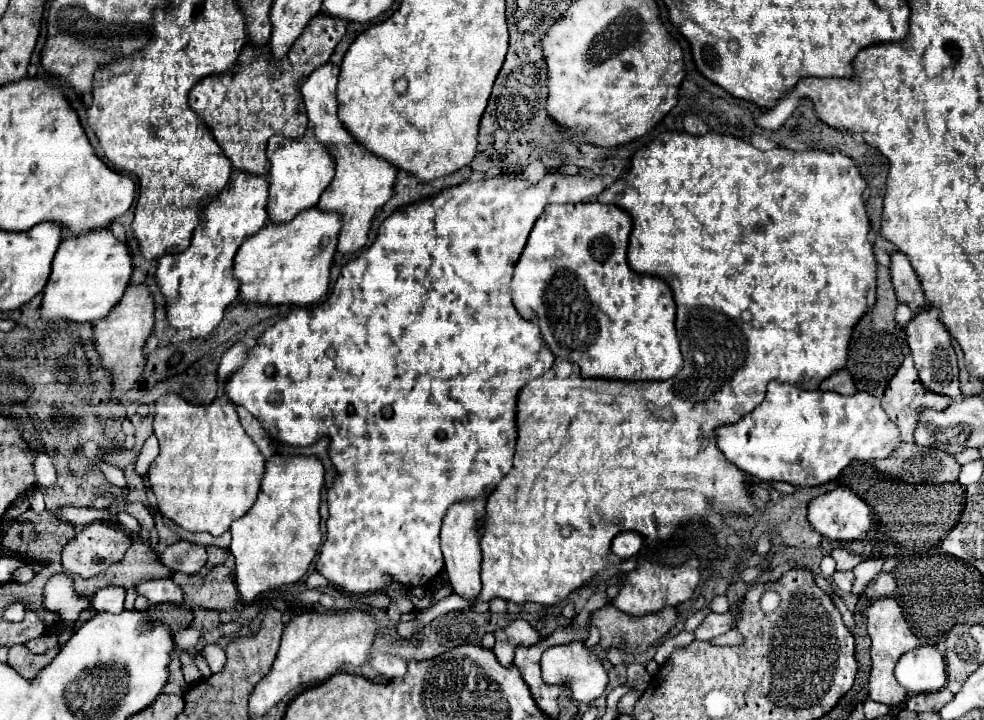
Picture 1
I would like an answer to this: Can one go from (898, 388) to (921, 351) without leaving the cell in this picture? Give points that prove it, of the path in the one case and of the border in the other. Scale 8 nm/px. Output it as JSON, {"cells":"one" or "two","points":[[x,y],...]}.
{"cells":"two","points":[[910,353],[924,388],[927,391],[935,392],[942,396],[949,396],[956,400]]}

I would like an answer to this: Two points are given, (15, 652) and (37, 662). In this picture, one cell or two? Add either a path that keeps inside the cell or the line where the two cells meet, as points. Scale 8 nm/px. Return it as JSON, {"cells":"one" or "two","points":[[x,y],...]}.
{"cells":"one","points":[[31,670]]}

